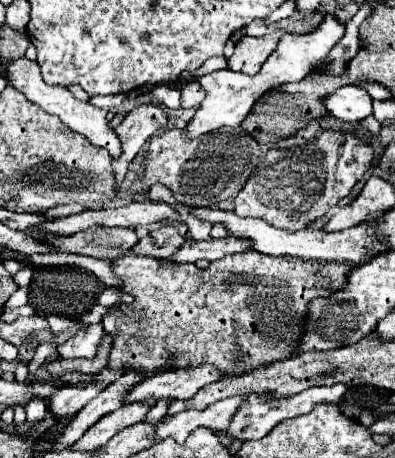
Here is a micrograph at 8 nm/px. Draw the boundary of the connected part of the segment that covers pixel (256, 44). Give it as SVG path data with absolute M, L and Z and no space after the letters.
M280 29L270 31L266 37L242 37L236 43L236 49L232 57L228 59L228 69L240 71L246 75L256 75L262 67L262 63L270 57L270 53L278 45L278 37L282 35Z

